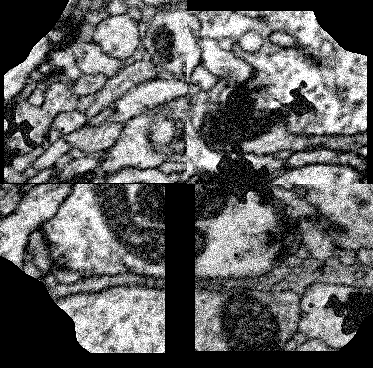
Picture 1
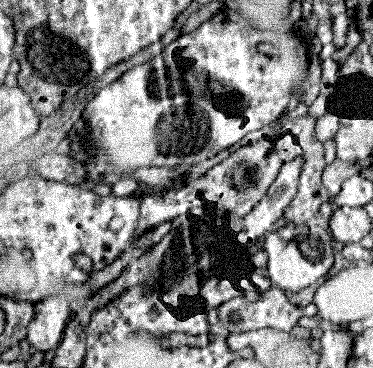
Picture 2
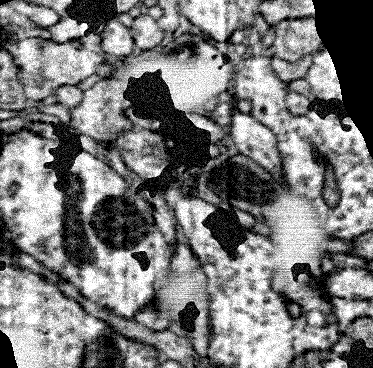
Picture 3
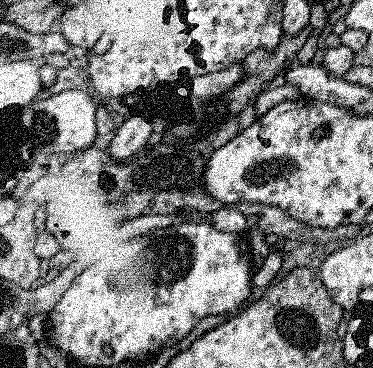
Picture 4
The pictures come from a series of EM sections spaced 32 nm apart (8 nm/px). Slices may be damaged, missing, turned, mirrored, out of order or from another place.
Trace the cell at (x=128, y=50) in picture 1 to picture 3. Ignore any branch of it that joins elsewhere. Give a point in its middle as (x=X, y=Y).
(x=146, y=33)

